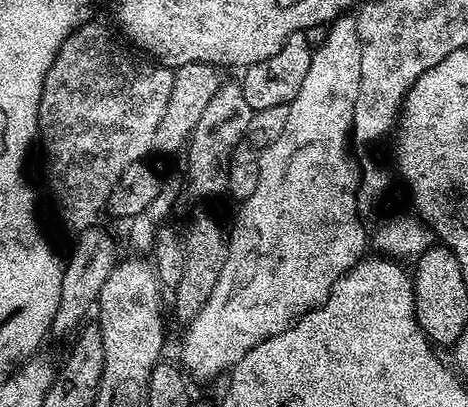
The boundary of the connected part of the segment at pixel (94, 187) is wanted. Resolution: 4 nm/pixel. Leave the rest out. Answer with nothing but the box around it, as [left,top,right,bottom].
[36,21,173,232]

